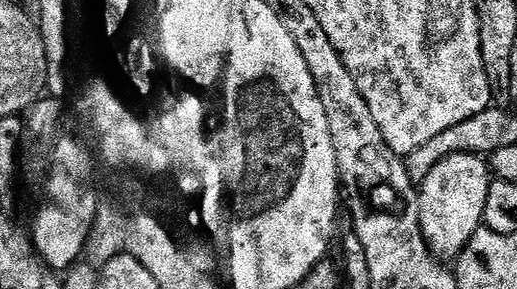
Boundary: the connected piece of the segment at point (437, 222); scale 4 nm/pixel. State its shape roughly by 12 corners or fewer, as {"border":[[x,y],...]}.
{"border":[[449,155],[418,187],[435,259],[457,260],[483,226],[481,155]]}

